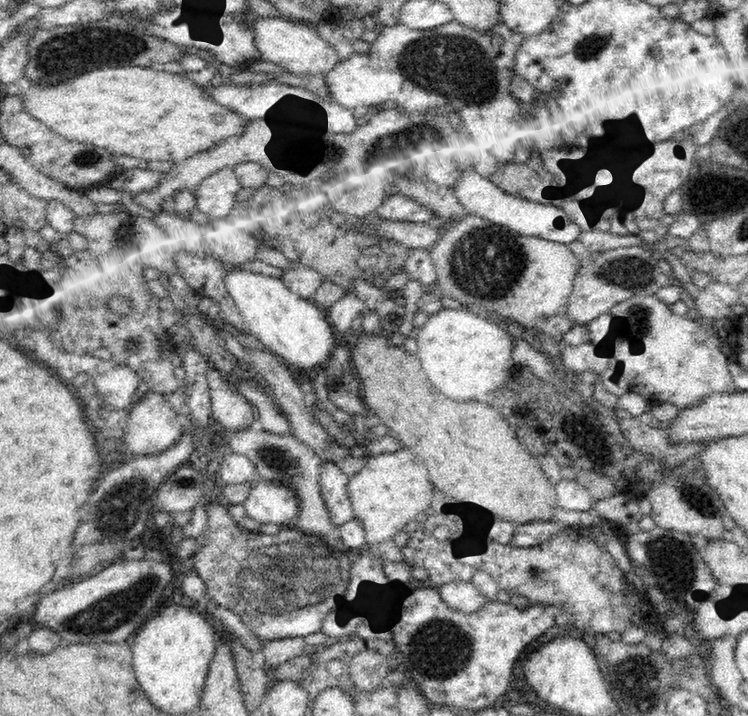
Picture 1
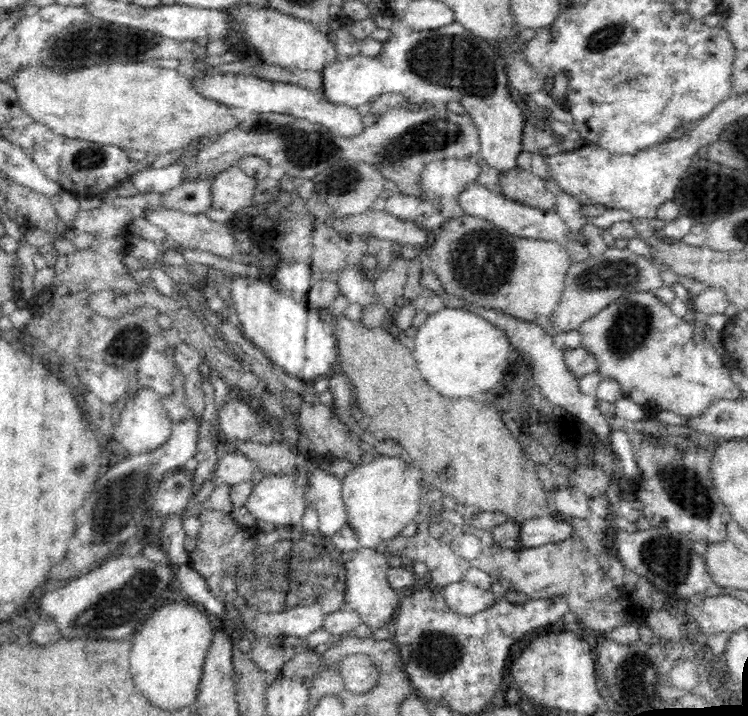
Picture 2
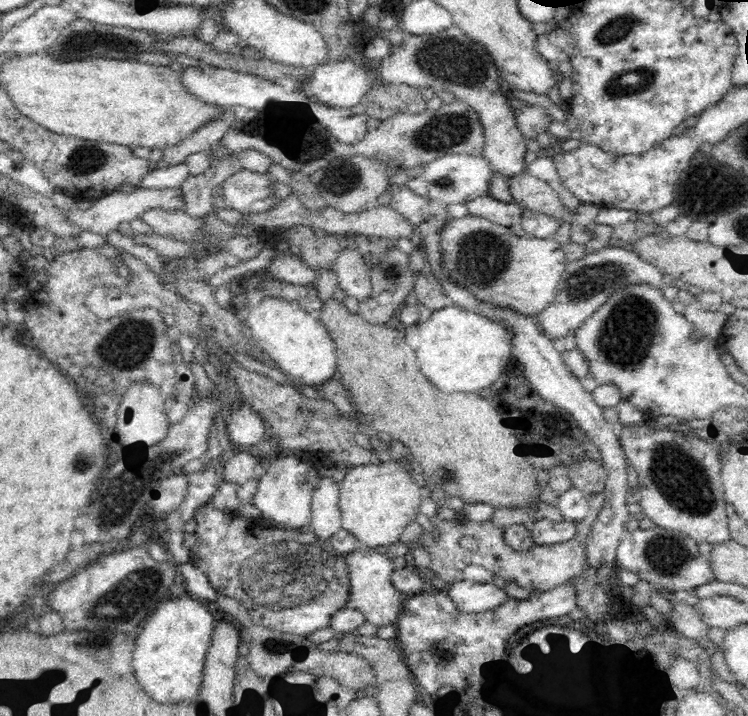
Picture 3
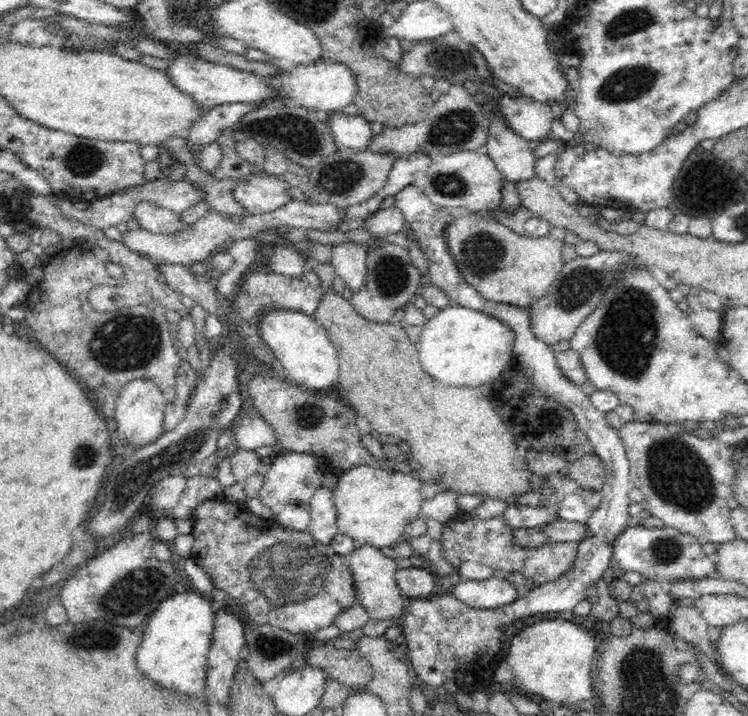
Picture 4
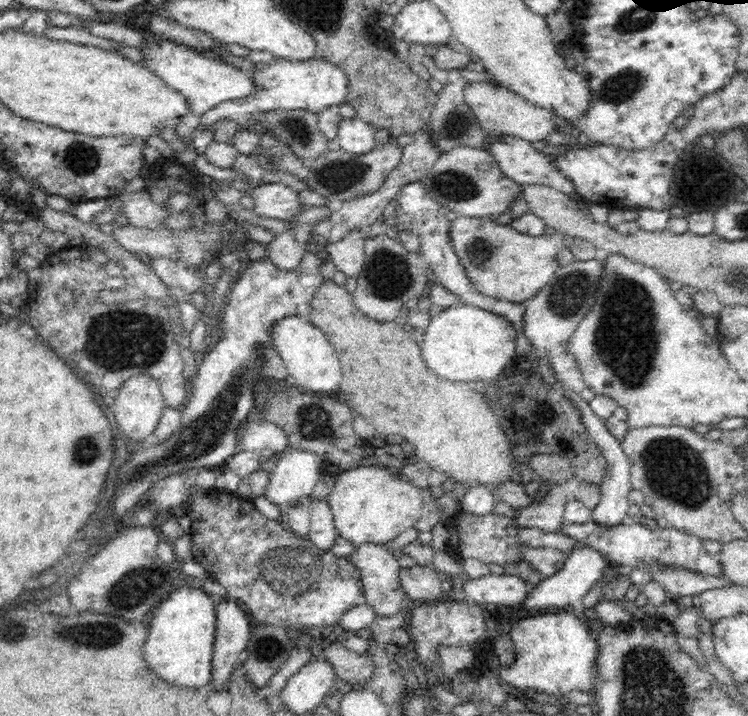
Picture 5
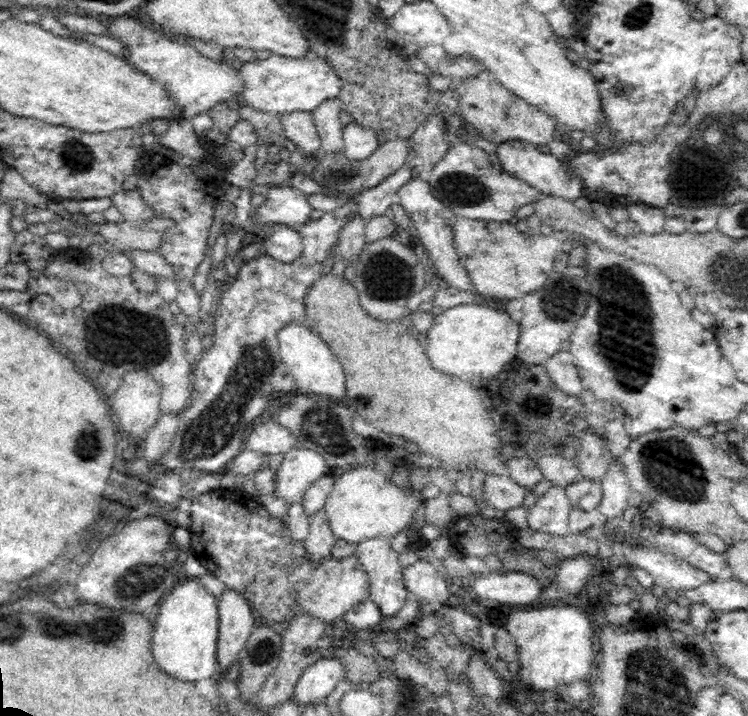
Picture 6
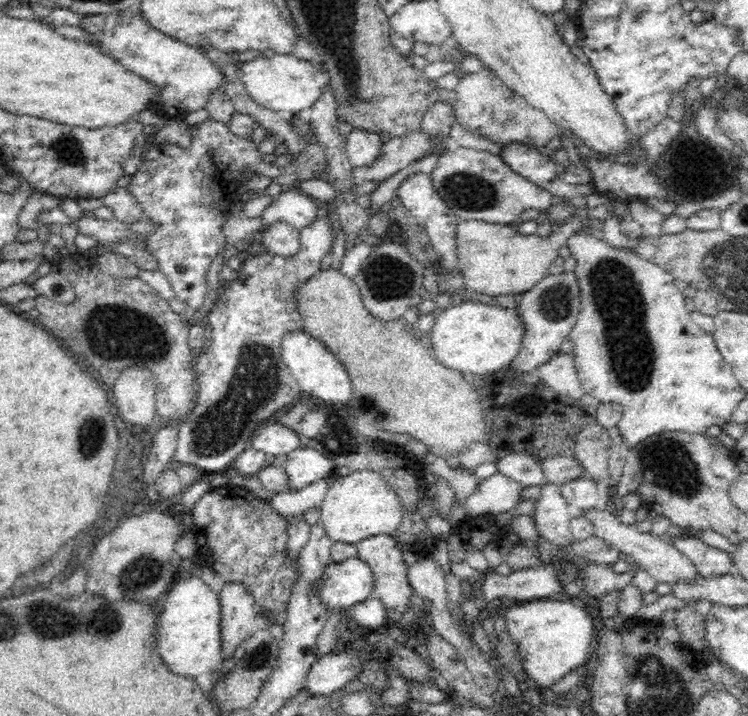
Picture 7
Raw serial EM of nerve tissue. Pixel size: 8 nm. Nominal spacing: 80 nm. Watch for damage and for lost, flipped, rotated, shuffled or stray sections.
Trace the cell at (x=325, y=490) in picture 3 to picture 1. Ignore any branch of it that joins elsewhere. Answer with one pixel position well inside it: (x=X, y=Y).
(x=334, y=480)

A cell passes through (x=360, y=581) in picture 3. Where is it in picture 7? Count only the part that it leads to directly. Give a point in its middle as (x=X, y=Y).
(x=393, y=588)

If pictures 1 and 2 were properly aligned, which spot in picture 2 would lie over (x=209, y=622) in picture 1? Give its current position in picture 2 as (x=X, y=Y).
(x=204, y=624)

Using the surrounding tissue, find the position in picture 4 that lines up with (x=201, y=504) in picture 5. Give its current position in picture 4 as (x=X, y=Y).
(x=201, y=504)

